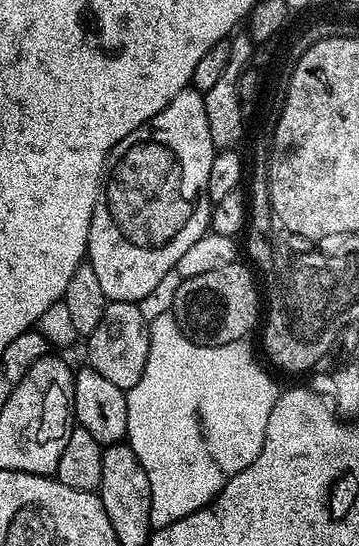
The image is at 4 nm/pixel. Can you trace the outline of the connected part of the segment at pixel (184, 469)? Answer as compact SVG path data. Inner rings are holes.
M172 313L158 316L150 322L148 327L148 339L150 340L150 352L146 356L146 368L142 368L142 380L134 384L126 393L126 428L128 437L126 444L138 456L142 468L146 472L146 480L150 480L150 524L153 530L161 530L174 520L182 520L194 512L205 509L215 499L217 494L222 492L222 488L231 478L238 476L254 460L258 460L258 452L262 452L262 444L266 440L266 424L270 420L270 412L274 408L278 397L276 382L256 363L256 354L252 351L251 341L241 340L222 344L221 346L198 346L184 335L182 328L176 322Z

